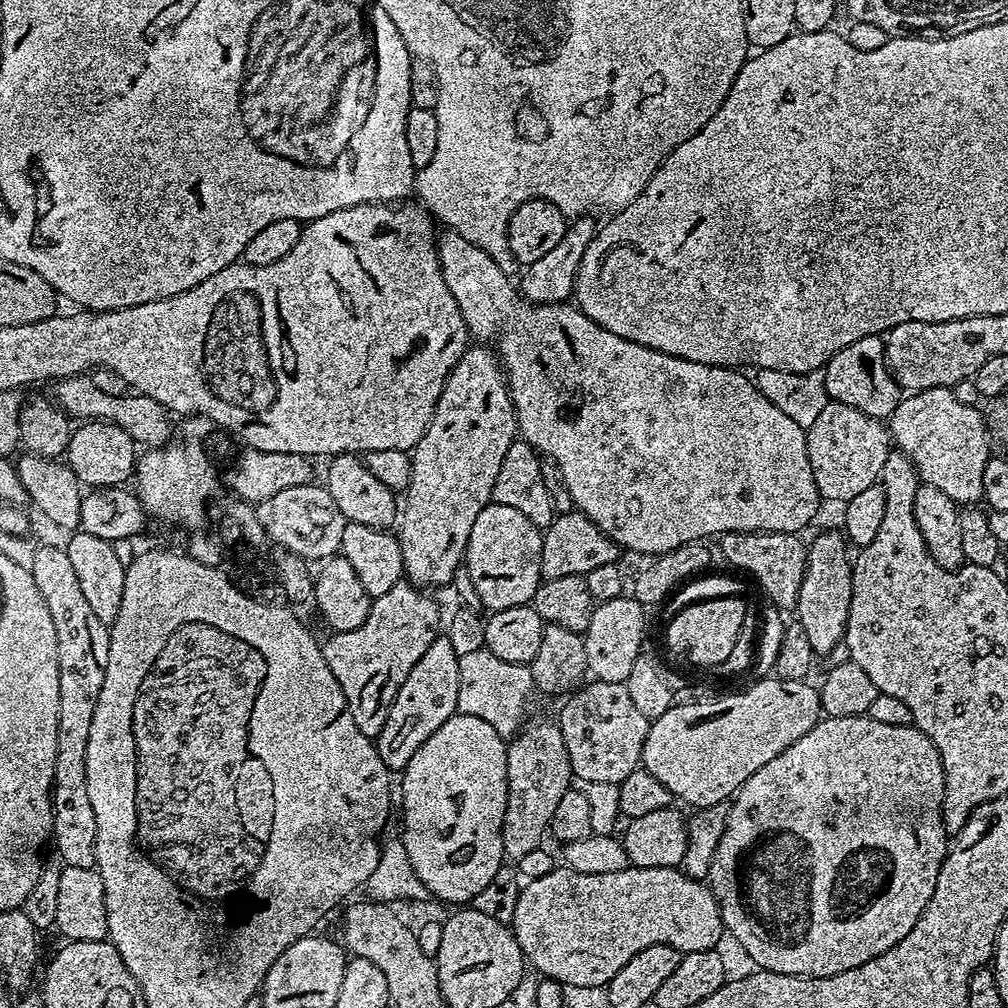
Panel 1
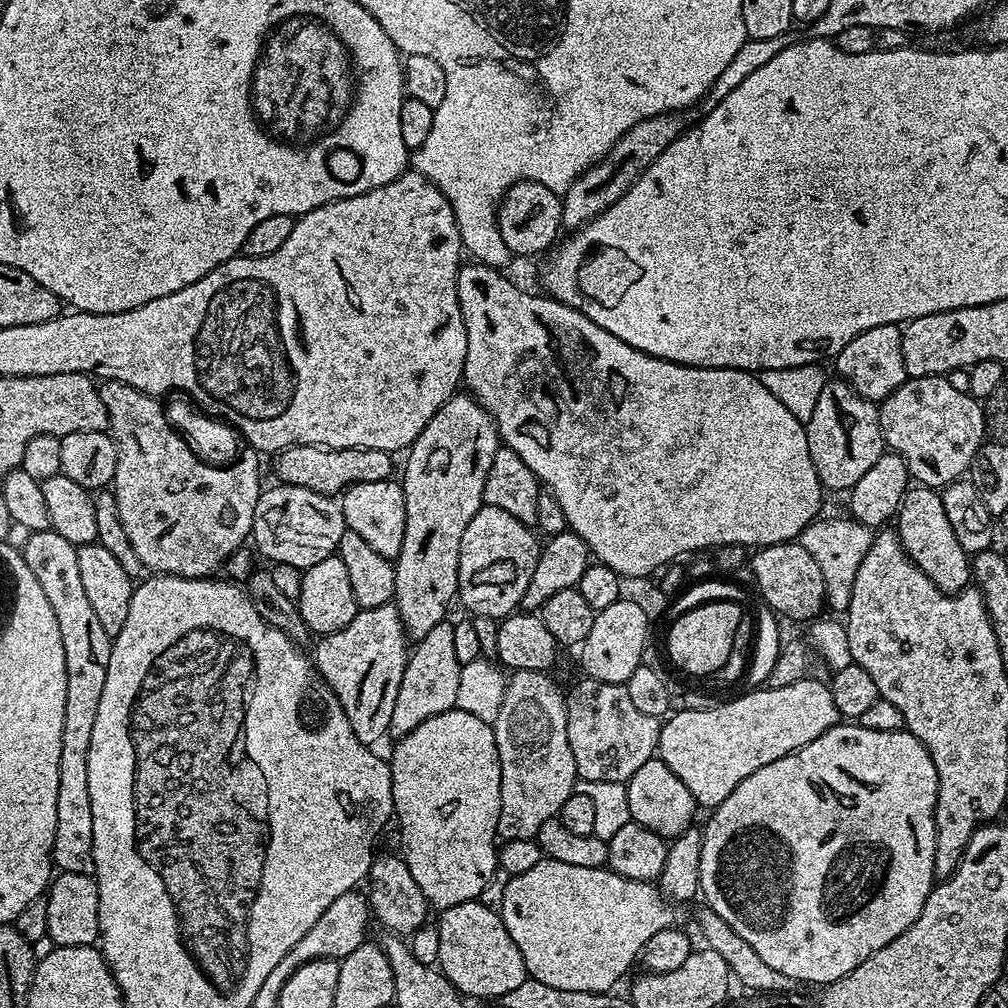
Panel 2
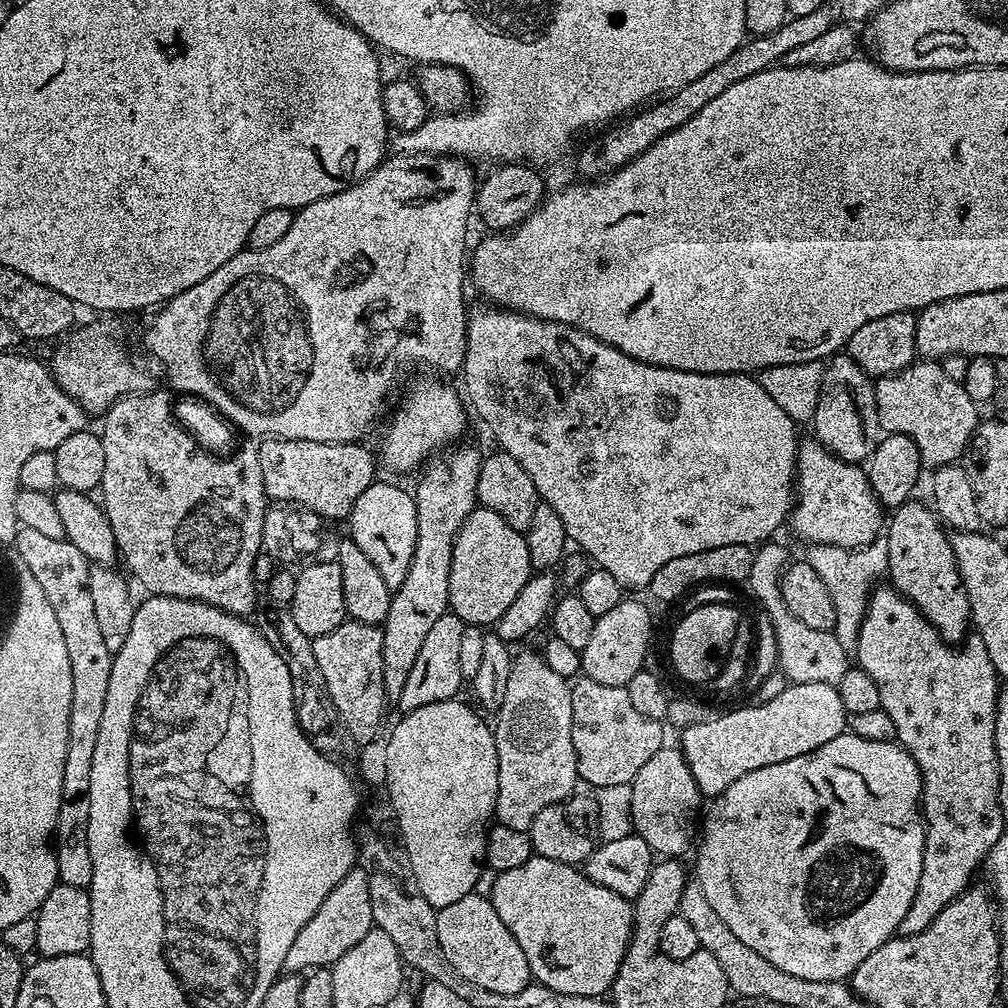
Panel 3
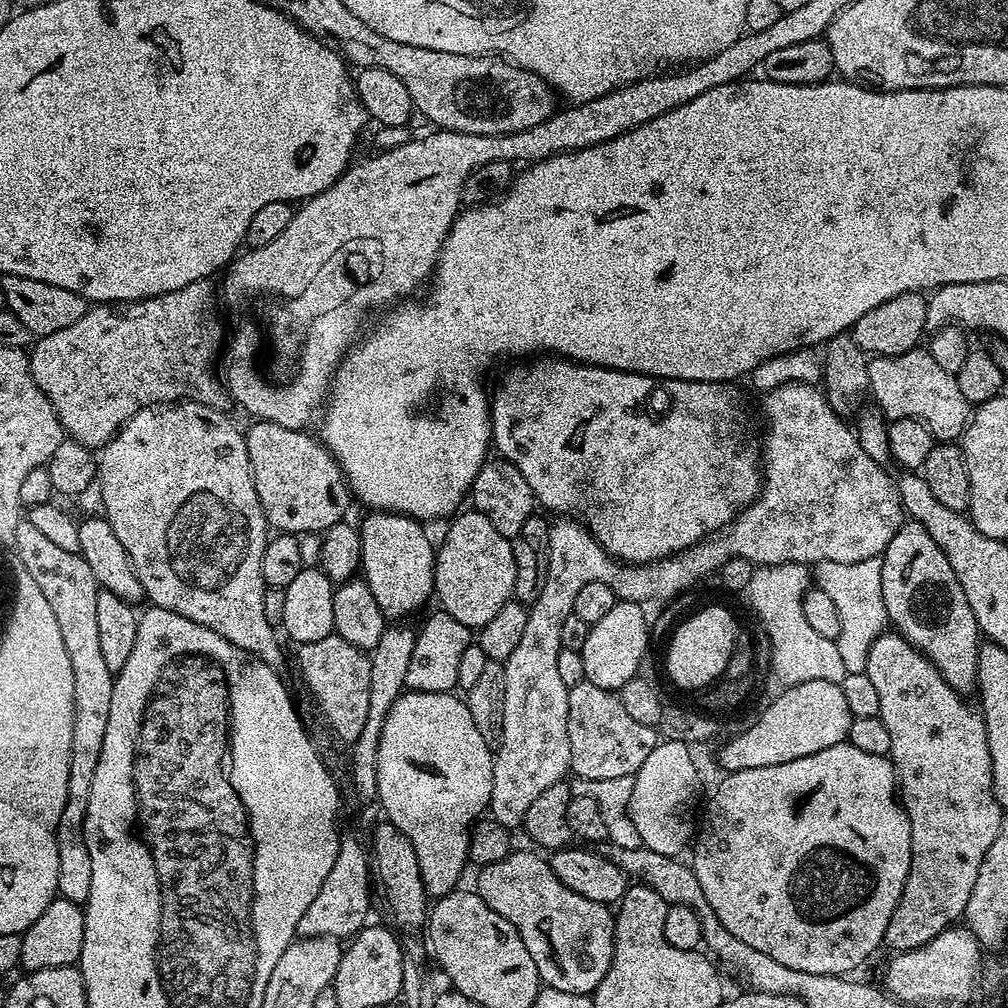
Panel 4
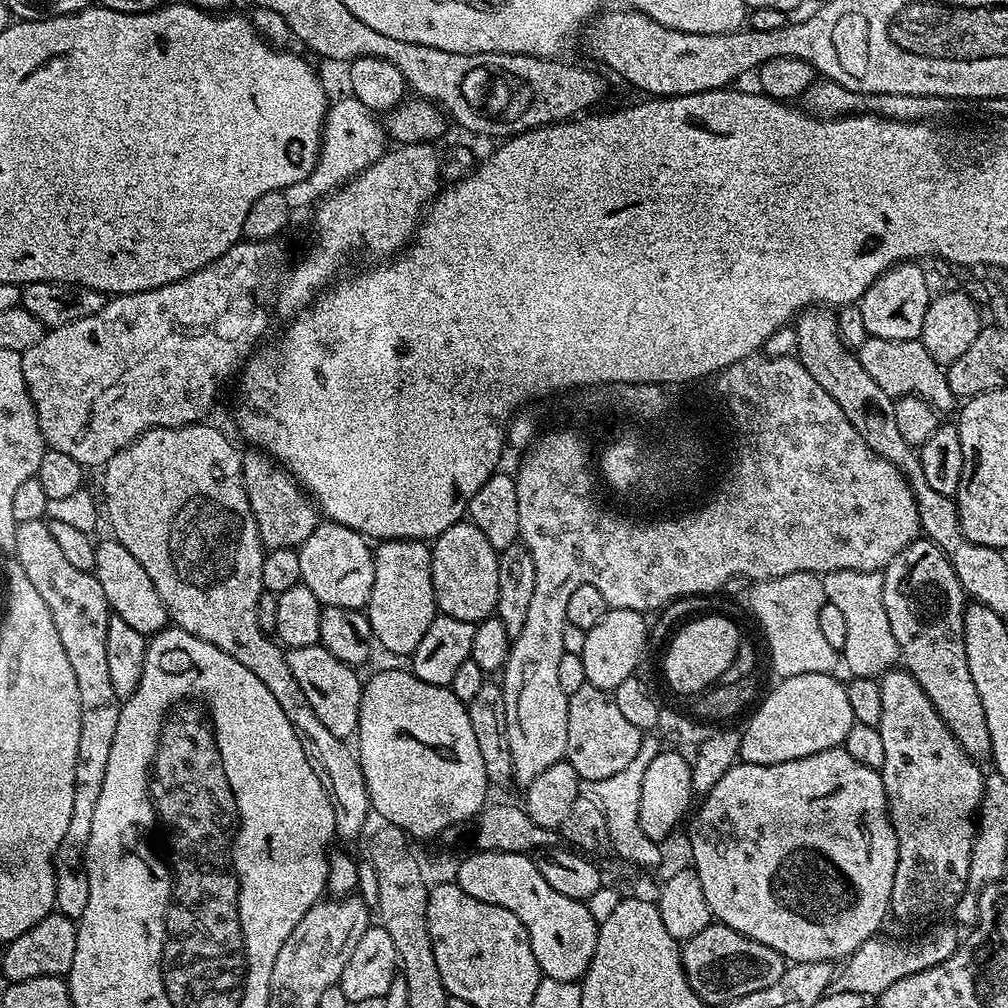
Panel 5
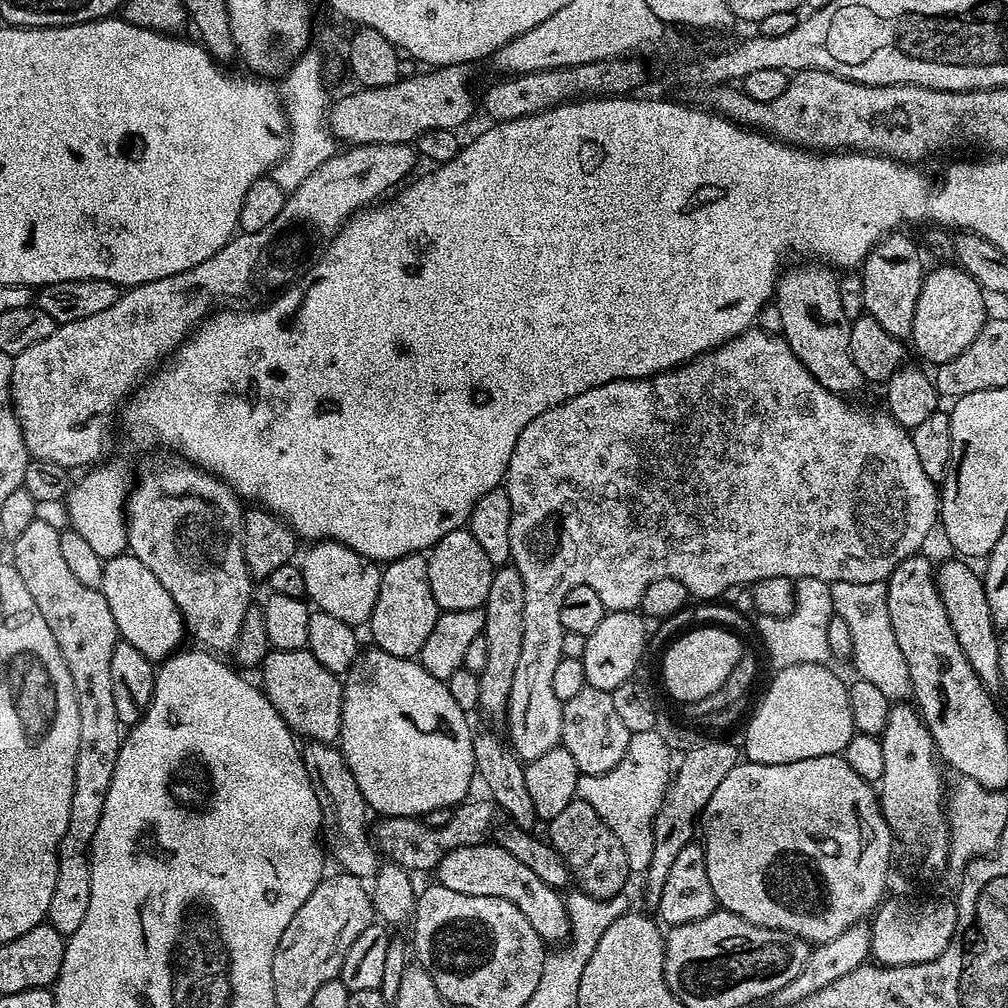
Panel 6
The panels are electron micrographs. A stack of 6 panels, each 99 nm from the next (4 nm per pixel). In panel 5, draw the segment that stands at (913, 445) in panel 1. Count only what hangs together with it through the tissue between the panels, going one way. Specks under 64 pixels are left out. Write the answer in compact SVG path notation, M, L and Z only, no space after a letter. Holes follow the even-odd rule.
M868 336L860 348L855 349L857 360L862 362L862 370L878 382L882 390L893 398L902 396L920 396L931 403L932 407L941 414L947 414L958 404L958 397L950 390L945 369L926 350L920 340L903 340L894 342L890 338L874 338ZM956 404L956 405L955 405Z

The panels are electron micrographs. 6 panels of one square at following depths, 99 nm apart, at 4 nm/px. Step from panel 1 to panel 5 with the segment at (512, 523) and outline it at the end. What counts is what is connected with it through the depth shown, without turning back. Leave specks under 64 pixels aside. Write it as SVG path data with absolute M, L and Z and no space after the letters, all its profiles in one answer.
M471 522L450 526L430 544L432 581L436 607L450 618L477 625L496 611L498 602L498 549L486 542L486 534Z

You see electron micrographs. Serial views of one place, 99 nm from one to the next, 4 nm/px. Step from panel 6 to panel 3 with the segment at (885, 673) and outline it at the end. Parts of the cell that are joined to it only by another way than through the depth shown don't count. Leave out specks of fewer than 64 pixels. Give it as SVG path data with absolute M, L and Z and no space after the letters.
M881 534L868 544L857 548L843 548L833 544L808 544L806 559L810 566L814 566L818 578L826 586L834 601L835 633L838 642L846 653L855 653L858 634L862 630L864 615L868 609L868 600L871 598L878 581L876 576L883 577L888 570L888 538Z

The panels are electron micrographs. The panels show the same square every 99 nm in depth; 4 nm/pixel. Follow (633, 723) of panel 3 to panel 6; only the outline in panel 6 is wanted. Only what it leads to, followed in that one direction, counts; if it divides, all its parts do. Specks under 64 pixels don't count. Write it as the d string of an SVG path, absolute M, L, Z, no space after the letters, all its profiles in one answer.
M585 687L574 694L574 698L563 701L562 734L560 744L574 758L574 766L585 776L606 774L606 770L614 770L618 762L622 762L622 754L626 754L626 746L630 746L632 733L626 730L616 713L614 698L611 692L603 692L597 688Z

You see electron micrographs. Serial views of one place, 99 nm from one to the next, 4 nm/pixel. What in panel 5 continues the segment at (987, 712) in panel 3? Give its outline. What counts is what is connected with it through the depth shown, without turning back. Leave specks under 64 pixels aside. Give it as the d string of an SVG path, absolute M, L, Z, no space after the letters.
M893 670L885 672L879 677L880 689L882 690L882 718L878 725L882 734L882 746L886 753L886 762L883 768L879 769L880 777L884 783L886 790L886 798L888 799L888 816L892 819L892 825L896 831L898 838L898 866L894 870L894 886L892 887L892 902L890 905L891 915L900 920L914 920L916 918L924 918L932 916L935 912L944 912L955 909L959 904L961 896L969 891L968 871L970 870L970 854L974 846L974 838L976 837L976 829L978 827L978 813L980 812L980 799L984 797L985 773L980 773L981 765L973 760L971 756L966 754L966 750L958 742L958 738L954 738L954 734L946 726L946 722L938 714L938 710L934 710L934 702L930 702L930 698L922 690L922 686L918 686L916 679L906 670Z

